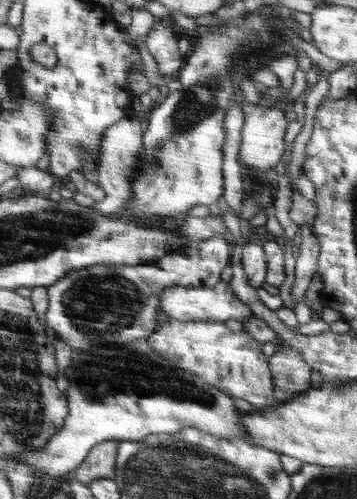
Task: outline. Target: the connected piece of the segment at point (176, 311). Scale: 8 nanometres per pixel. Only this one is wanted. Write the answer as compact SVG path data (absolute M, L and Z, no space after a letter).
M222 281L218 282L214 287L184 287L176 285L166 287L162 291L162 295L159 296L158 307L163 320L174 319L184 323L196 320L225 323L229 319L244 322L255 317L254 312L250 310L250 306L241 305L237 302L230 283Z

